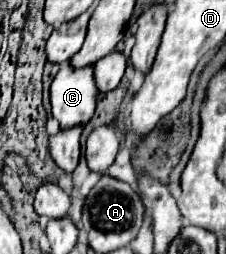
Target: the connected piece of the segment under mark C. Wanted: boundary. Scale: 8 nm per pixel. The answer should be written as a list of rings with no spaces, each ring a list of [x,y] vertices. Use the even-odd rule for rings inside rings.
[[[70,63],[60,65],[50,87],[50,101],[52,115],[58,119],[62,131],[86,125],[94,115],[96,97],[98,87],[94,85],[92,67],[74,69]]]

